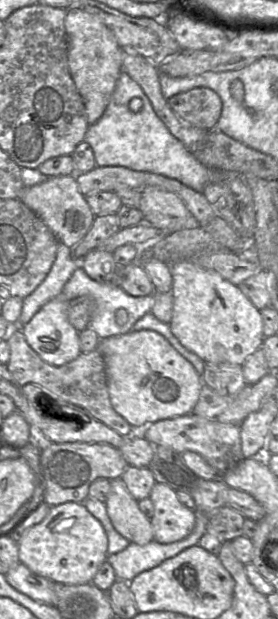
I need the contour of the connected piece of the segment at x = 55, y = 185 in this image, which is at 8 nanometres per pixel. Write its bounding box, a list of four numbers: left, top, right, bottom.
[19,175,95,248]

